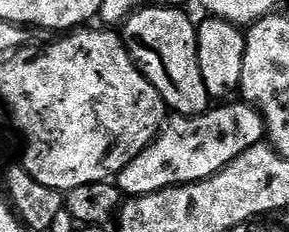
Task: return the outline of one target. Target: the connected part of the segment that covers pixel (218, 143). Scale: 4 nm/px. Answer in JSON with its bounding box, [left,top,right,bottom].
[118,101,265,197]

